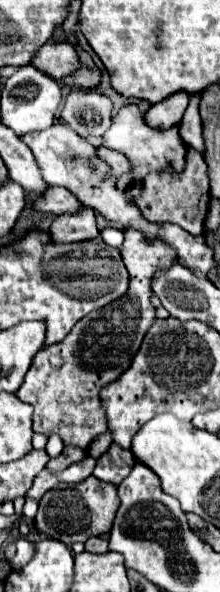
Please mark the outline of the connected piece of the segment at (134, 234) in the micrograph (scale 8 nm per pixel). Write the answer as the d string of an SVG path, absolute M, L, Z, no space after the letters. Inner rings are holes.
M122 228L124 230L124 244L120 248L124 264L130 272L130 290L114 300L112 304L108 304L106 308L98 310L98 312L90 312L88 316L84 316L70 332L64 340L60 340L58 344L50 344L44 346L32 360L32 366L24 378L24 384L20 386L20 390L16 392L16 396L34 406L34 432L52 436L58 434L64 442L64 446L78 446L82 450L88 450L88 446L106 432L106 414L100 406L100 390L114 382L118 376L122 376L122 372L126 372L126 368L130 366L134 354L138 352L144 334L148 332L148 328L154 324L154 308L150 304L150 278L154 276L154 272L158 268L168 268L174 260L176 260L176 252L172 248L168 248L166 244L158 242L158 240L146 240L138 230L134 228ZM52 356L58 356L58 360L62 360L62 364L54 366L52 364Z

